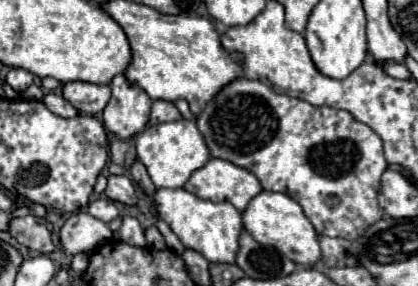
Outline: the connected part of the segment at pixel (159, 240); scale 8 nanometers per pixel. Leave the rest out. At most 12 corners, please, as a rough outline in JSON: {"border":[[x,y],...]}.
{"border":[[155,225],[145,231],[149,249],[165,249],[165,239]]}

